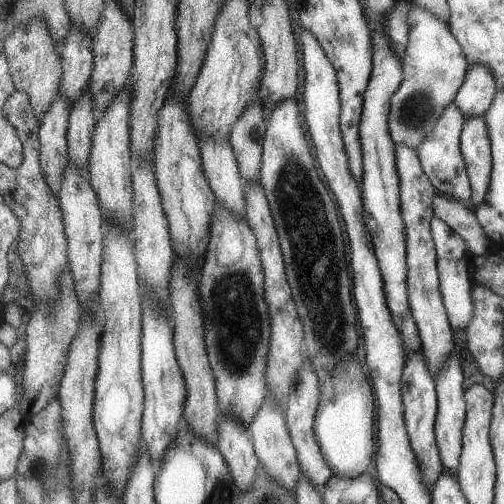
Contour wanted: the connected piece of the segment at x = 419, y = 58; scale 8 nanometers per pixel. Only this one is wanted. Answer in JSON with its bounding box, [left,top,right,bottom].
[388,3,468,149]

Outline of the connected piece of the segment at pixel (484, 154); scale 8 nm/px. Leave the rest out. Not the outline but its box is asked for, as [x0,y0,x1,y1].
[459,116,492,206]

